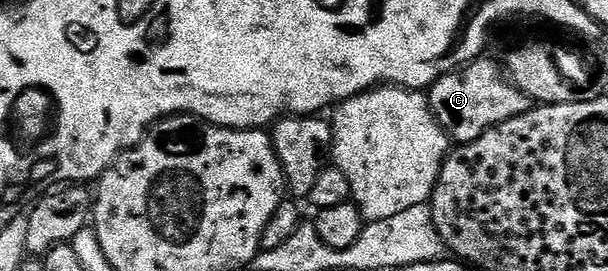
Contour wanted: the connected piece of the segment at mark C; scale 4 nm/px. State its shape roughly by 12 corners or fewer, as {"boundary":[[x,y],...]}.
{"boundary":[[469,61],[426,93],[449,138],[468,145],[532,98]]}

